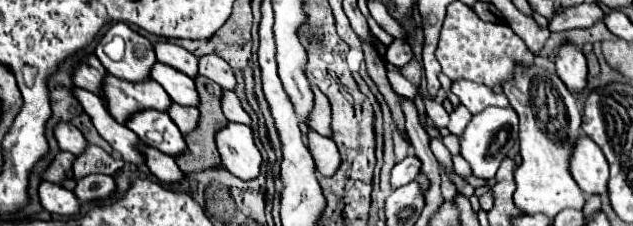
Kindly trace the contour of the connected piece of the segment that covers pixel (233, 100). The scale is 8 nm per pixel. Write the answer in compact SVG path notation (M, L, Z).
M222 89L222 99L220 99L220 105L222 105L222 113L228 121L236 121L236 123L246 123L250 125L250 115L242 109L238 97L228 91L228 89Z

